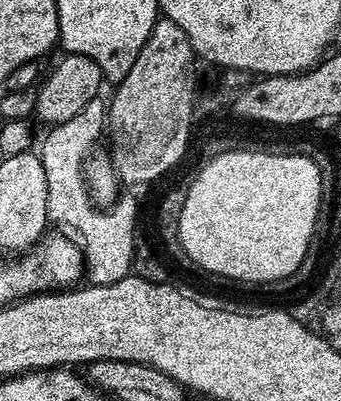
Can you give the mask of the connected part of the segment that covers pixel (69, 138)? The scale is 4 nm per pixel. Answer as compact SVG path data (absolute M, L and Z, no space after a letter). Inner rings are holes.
M101 97L91 98L88 104L72 120L51 125L42 142L42 150L37 151L38 159L44 164L44 176L48 179L48 219L54 222L55 227L65 228L82 247L84 259L84 278L91 286L103 286L104 284L116 284L120 280L131 277L134 264L134 236L138 230L139 203L134 203L126 196L119 197L118 201L109 208L99 208L90 199L90 193L86 187L86 160L95 149L94 144L98 137L103 137L106 130L106 115L108 106Z

